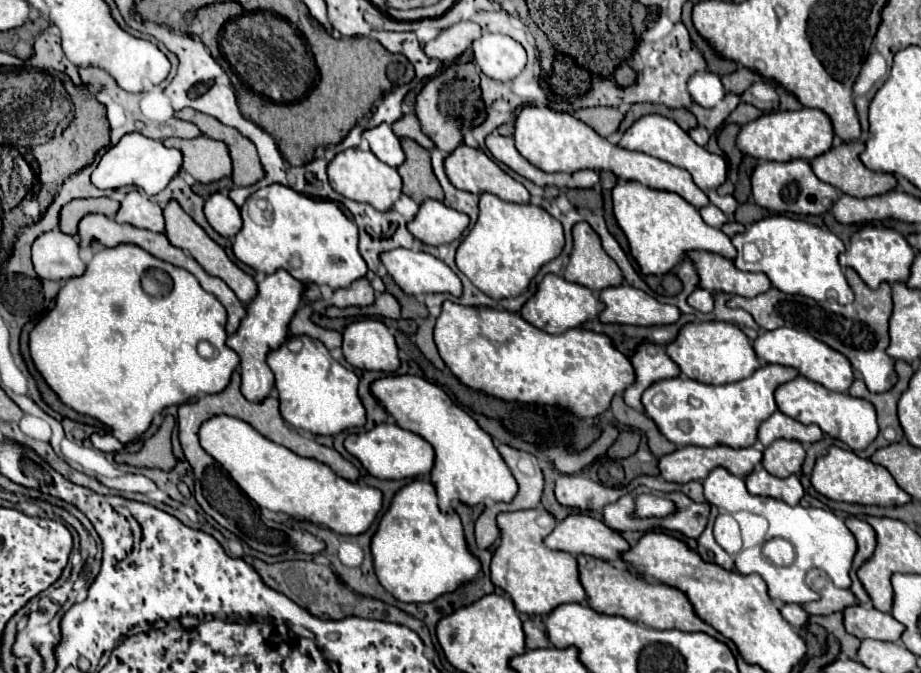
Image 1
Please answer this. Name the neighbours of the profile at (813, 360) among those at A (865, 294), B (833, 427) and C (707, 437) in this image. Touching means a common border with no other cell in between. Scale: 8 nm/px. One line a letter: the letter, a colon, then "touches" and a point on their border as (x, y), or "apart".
A: touches (819, 341)
B: touches (821, 384)
C: touches (782, 365)

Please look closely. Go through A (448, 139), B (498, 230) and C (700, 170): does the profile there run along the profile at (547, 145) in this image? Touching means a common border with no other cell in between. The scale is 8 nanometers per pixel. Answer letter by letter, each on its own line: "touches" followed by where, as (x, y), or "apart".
A: apart
B: apart
C: touches (663, 161)

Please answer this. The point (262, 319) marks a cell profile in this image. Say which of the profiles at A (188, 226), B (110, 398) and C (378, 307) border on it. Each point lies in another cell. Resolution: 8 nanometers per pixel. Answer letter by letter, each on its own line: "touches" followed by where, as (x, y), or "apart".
A: touches (254, 295)
B: touches (233, 351)
C: apart

